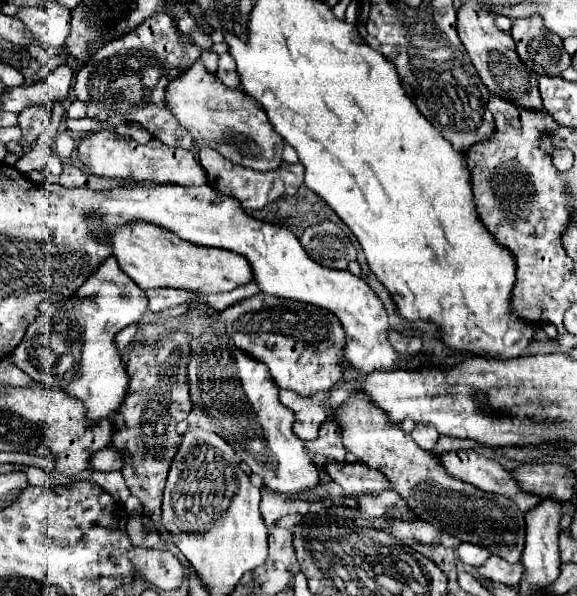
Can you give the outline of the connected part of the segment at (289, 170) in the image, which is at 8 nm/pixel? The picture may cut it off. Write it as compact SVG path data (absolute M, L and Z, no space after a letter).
M201 148L199 152L199 162L207 172L207 178L213 180L213 186L225 194L231 196L235 200L241 202L243 208L249 210L257 210L267 206L273 200L285 198L285 196L293 196L297 192L297 188L303 184L303 168L301 164L287 164L283 162L277 170L271 172L257 172L253 168L243 168L239 164L231 164L231 160L225 160L219 152L211 150L211 148Z

